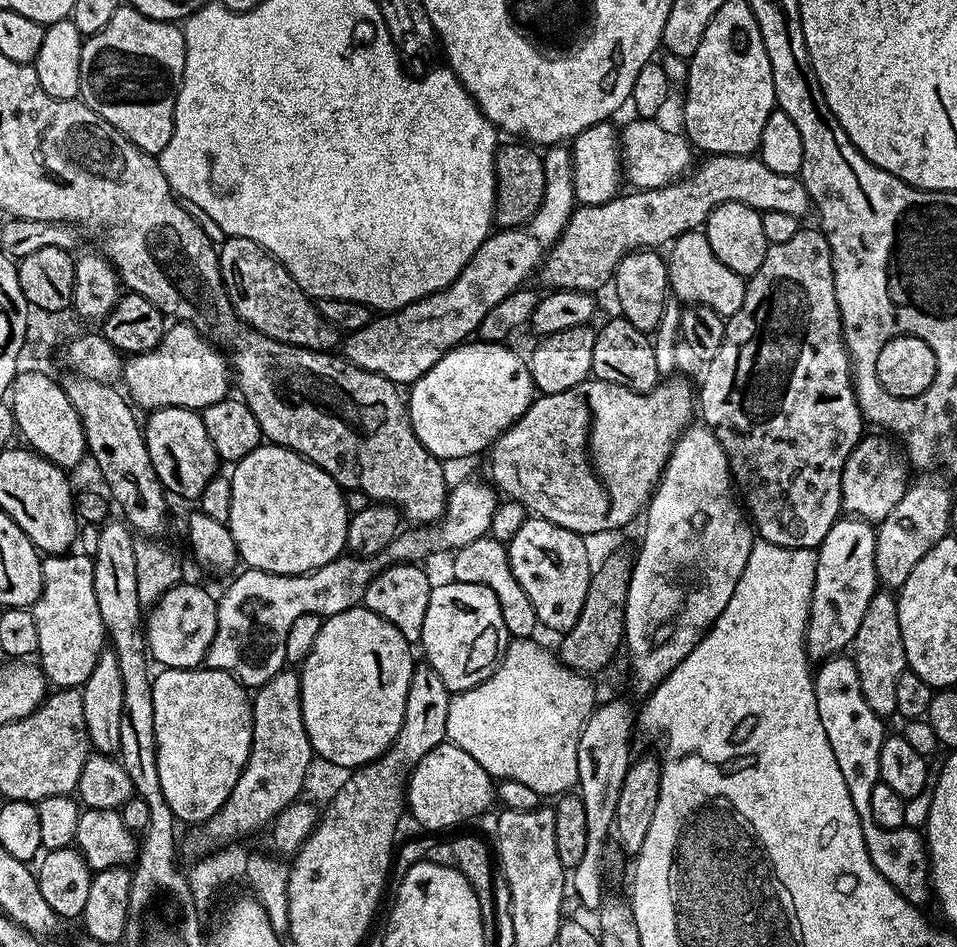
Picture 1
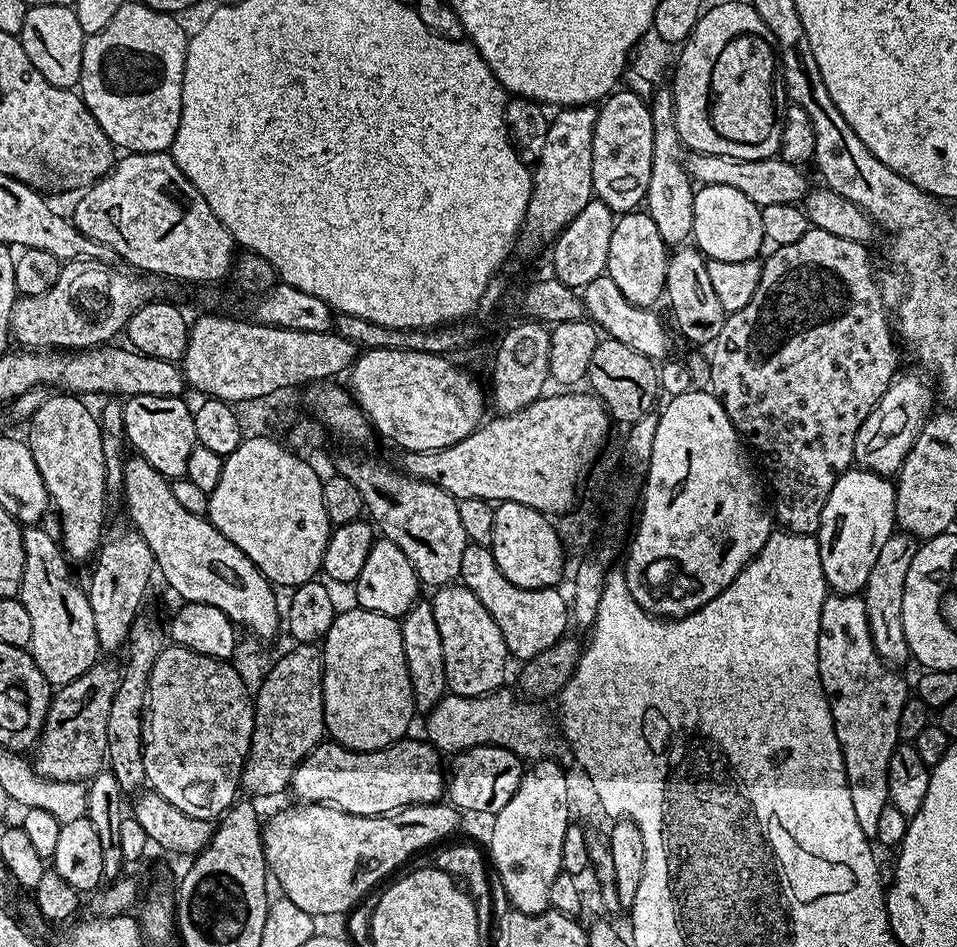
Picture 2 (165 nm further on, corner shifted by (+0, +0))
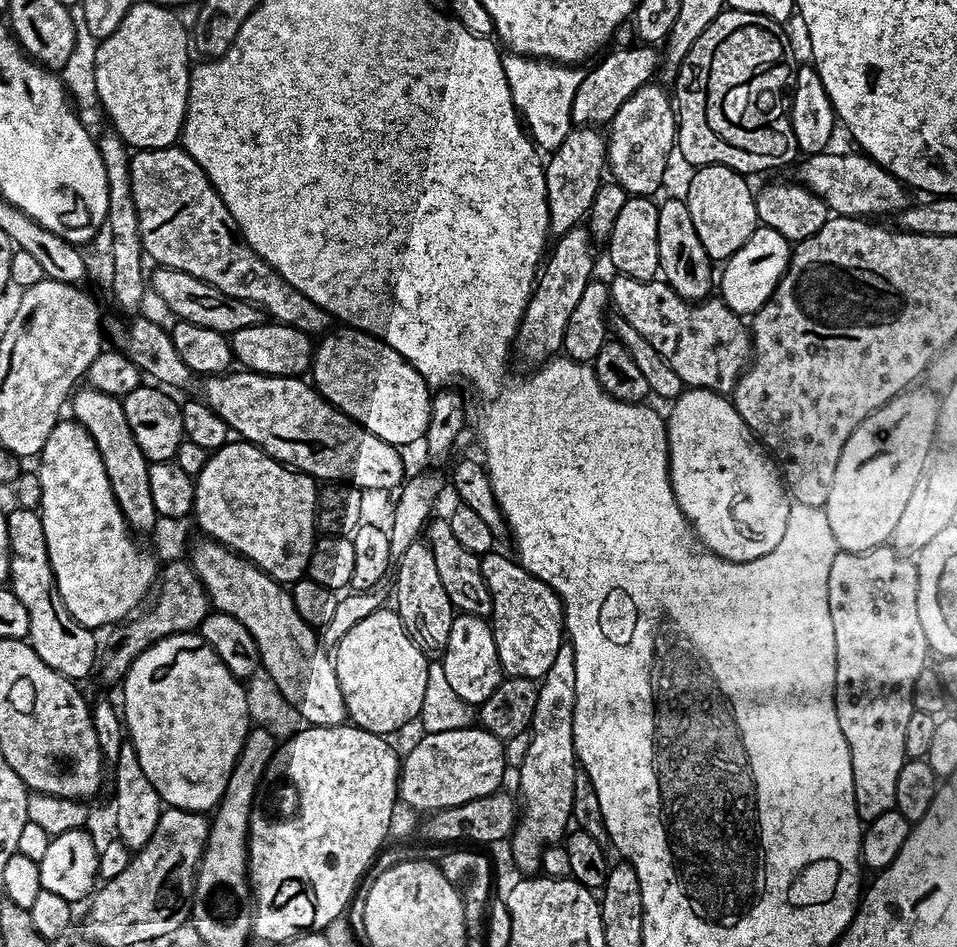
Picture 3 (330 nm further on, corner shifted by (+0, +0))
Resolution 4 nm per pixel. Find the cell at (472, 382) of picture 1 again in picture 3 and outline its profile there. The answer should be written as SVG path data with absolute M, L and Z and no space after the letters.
M338 328L325 332L312 353L310 380L316 391L386 442L405 446L415 440L423 441L430 422L433 393L422 374L378 337L358 328Z

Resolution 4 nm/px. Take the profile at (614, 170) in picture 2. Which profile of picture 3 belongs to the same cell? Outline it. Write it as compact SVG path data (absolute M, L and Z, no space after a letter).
M659 83L644 84L637 92L630 94L626 102L622 102L622 110L614 114L611 124L606 128L606 168L611 179L619 183L628 196L651 197L656 194L652 192L659 190L660 183L664 180L664 171L668 168L668 159L671 158L672 152L674 156L674 149L677 147L677 127L678 113L673 97L669 89Z

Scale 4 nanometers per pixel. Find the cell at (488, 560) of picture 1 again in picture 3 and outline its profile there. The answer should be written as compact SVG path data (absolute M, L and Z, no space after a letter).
M493 550L480 557L482 578L486 578L492 599L490 623L494 646L498 646L498 662L505 677L517 676L538 682L546 670L550 670L561 644L565 643L564 608L549 584L534 578L534 574L508 556Z

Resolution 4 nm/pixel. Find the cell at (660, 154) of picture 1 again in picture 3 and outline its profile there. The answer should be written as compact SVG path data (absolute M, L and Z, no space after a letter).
M825 150L823 152L814 152L805 155L799 161L800 176L799 183L818 198L822 198L822 202L827 206L829 213L837 216L858 216L861 218L878 218L882 212L893 212L898 214L908 207L910 203L909 189L900 183L899 178L894 174L890 174L881 164L876 164L872 159L859 151L852 152L832 152L833 150Z

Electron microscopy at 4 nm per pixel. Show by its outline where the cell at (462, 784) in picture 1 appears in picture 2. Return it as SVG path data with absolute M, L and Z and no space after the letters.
M405 738L398 740L396 743L379 748L373 752L351 752L348 748L342 747L335 742L321 742L317 744L316 749L299 764L292 775L290 792L296 795L295 799L300 802L309 804L331 804L334 808L340 808L343 812L350 814L358 814L359 816L381 816L383 812L395 812L398 808L405 808L411 804L434 804L437 803L445 795L446 792L446 772L440 769L441 753L429 743L427 739L412 740L413 738Z

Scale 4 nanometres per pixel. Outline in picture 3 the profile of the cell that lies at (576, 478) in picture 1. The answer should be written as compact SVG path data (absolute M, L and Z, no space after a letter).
M229 370L203 381L205 404L236 432L241 441L255 444L267 456L273 456L280 464L304 472L317 482L343 482L361 490L373 488L384 492L387 488L399 489L406 479L404 460L400 457L401 449L397 445L370 434L356 420L351 420L342 410L338 410L330 401L324 399L307 379L299 376L267 376L261 372L247 370Z

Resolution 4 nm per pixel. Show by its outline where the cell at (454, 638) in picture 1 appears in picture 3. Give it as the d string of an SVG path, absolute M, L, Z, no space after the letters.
M453 615L450 638L442 653L442 663L446 670L446 682L469 706L479 706L494 694L500 685L502 673L498 662L498 646L494 646L491 623L483 616Z

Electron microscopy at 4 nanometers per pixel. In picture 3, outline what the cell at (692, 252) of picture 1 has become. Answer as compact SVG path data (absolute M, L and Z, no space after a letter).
M758 226L734 254L723 261L721 270L718 272L718 296L724 301L730 310L734 310L741 318L751 317L756 311L768 301L782 274L788 265L790 255L790 241L782 238L778 230L770 230L763 226Z

